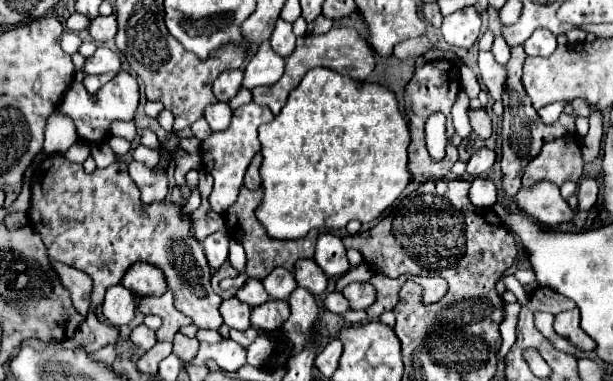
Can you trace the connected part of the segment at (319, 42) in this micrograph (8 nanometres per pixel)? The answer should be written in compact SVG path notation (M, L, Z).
M333 27L325 35L311 35L309 33L307 37L299 37L295 51L289 57L285 57L283 77L269 87L255 87L253 101L259 105L267 105L273 111L273 115L277 115L281 111L281 107L285 105L289 91L293 87L297 87L299 81L303 79L303 75L313 67L327 67L327 69L333 69L341 75L349 75L353 79L365 81L369 77L369 73L375 69L375 51L353 27Z

